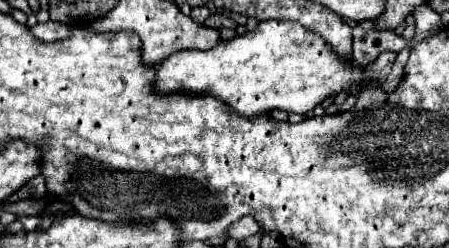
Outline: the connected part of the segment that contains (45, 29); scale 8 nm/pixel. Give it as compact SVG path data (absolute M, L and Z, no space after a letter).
M47 21L47 23L37 23L31 27L31 33L41 39L41 41L59 41L59 39L67 39L67 35L71 35L71 27L65 23L57 23L57 21Z

